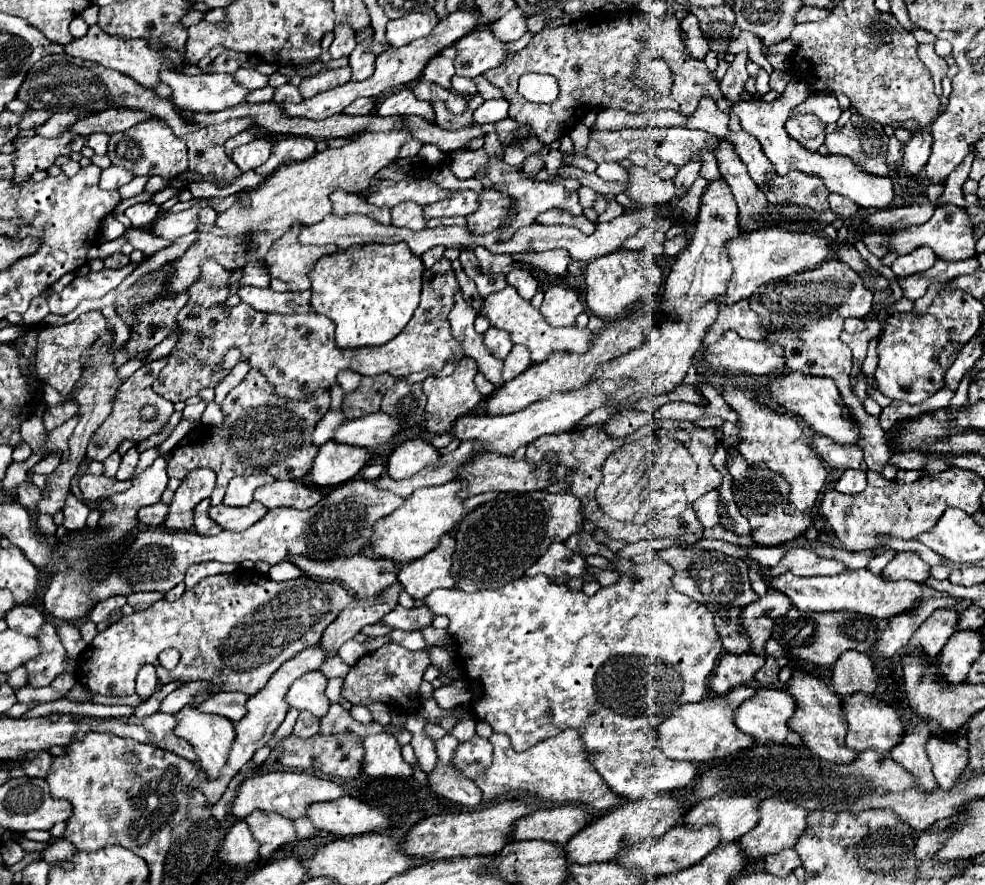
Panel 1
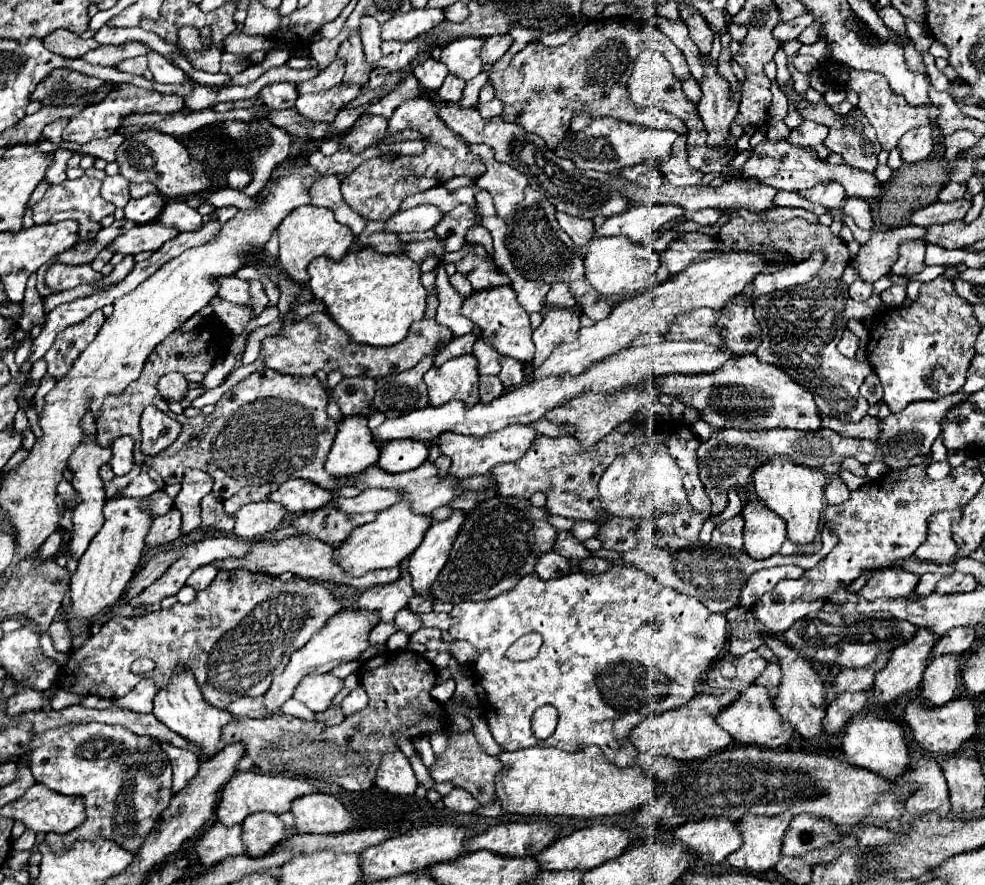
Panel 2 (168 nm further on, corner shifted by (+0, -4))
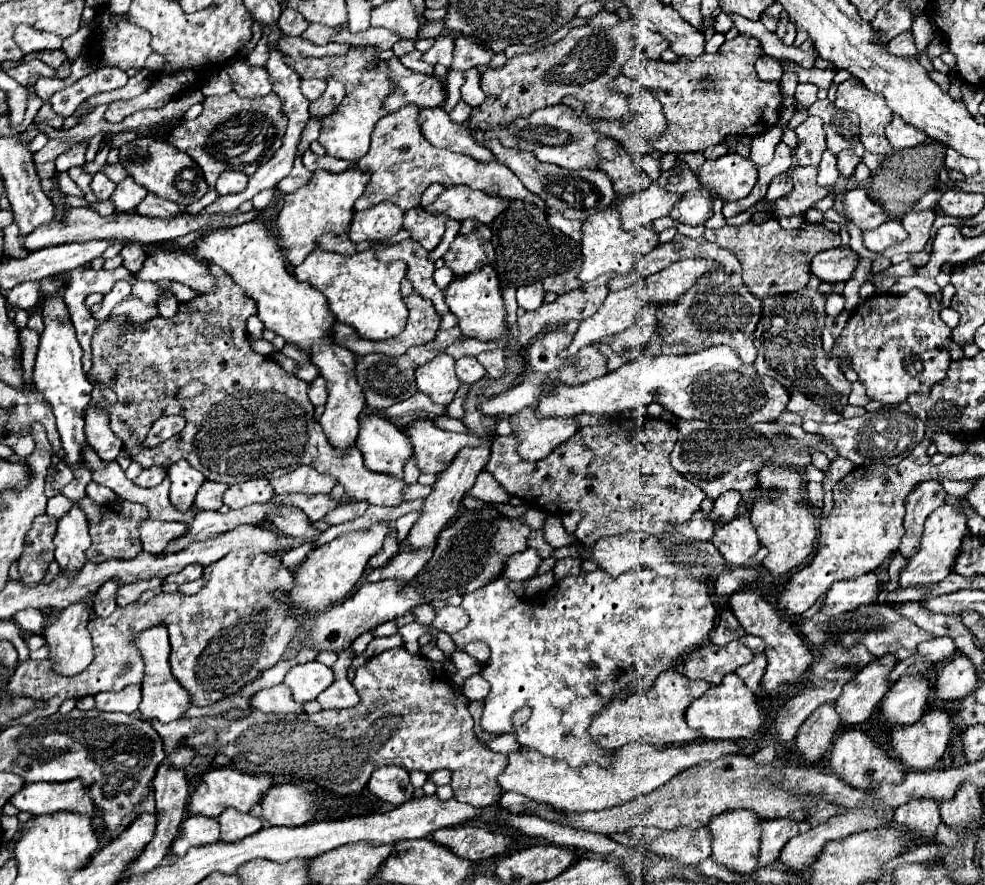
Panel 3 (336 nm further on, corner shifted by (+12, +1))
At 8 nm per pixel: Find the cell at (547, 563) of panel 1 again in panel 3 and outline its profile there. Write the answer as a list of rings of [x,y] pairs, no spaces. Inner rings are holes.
[[[528,548],[520,554],[514,554],[508,558],[506,566],[504,566],[504,574],[502,578],[508,578],[508,580],[528,580],[536,574],[538,570],[538,564],[540,564],[540,556],[534,548]]]

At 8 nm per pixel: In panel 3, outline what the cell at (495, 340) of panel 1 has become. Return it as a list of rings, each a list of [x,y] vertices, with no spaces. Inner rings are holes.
[[[464,356],[464,358],[456,360],[456,376],[462,384],[474,384],[480,378],[484,378],[486,372],[474,356]]]

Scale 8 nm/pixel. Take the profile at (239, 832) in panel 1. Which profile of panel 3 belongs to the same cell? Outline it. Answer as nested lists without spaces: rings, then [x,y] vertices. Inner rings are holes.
[[[188,816],[182,826],[176,842],[172,842],[172,852],[184,856],[192,846],[206,846],[220,840],[220,824],[214,818],[206,816]]]

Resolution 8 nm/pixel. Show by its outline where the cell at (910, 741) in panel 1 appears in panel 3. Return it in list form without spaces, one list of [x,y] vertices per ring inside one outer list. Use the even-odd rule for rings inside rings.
[[[910,800],[908,804],[896,808],[894,820],[900,826],[908,826],[916,836],[934,840],[936,836],[936,826],[940,824],[940,812],[938,804],[934,800]]]

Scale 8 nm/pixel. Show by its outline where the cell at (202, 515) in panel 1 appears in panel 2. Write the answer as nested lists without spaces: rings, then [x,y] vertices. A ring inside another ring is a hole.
[[[214,493],[202,499],[202,525],[212,527],[214,531],[224,535],[230,535],[234,529],[234,519],[228,513],[224,513],[222,501],[218,501]]]

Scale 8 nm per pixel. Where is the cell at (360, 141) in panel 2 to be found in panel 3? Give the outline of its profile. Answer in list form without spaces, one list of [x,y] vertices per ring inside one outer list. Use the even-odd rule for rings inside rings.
[[[350,46],[350,50],[342,56],[324,56],[324,58],[312,58],[312,60],[286,60],[298,76],[304,78],[320,78],[320,80],[340,80],[346,88],[346,96],[340,102],[340,108],[326,116],[322,126],[320,126],[320,138],[318,142],[324,146],[326,154],[348,160],[348,162],[358,162],[370,148],[370,134],[376,126],[376,122],[388,114],[384,110],[384,98],[388,98],[388,92],[392,94],[392,78],[388,78],[388,62],[382,60],[372,46],[368,48],[356,48]]]

